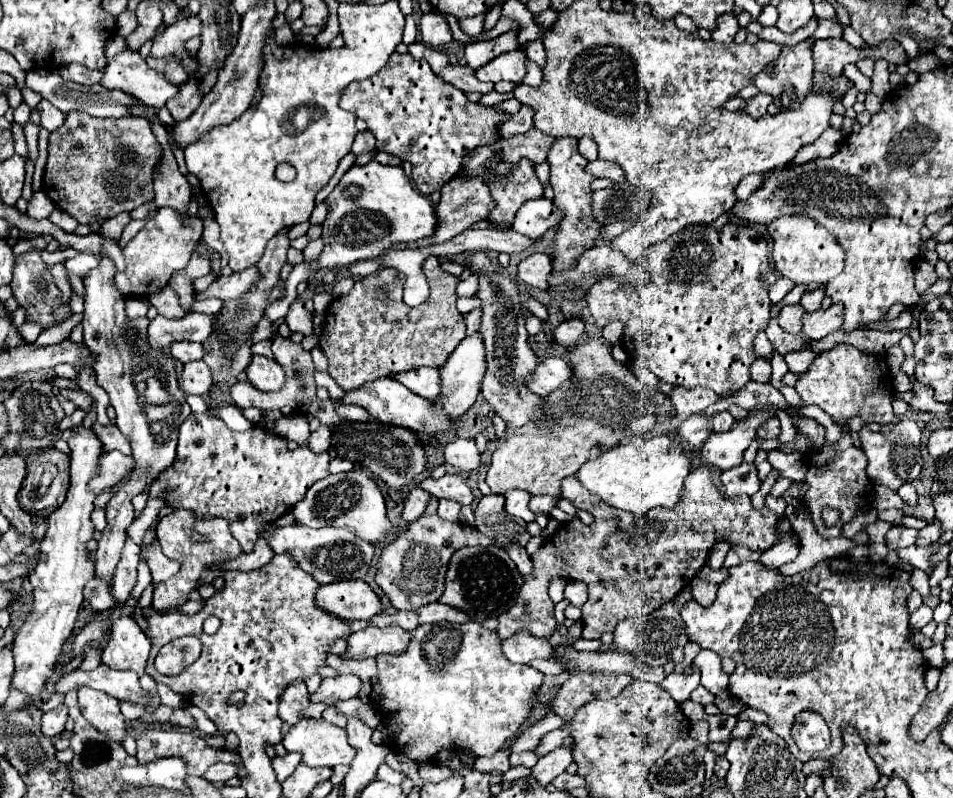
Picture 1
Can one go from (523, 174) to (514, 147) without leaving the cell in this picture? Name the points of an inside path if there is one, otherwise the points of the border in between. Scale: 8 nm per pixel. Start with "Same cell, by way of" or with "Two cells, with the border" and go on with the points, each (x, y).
Two cells, with the border (495, 202), (489, 186), (490, 181), (506, 182), (507, 176), (514, 170), (515, 166), (518, 166), (521, 160), (528, 160), (535, 166)

